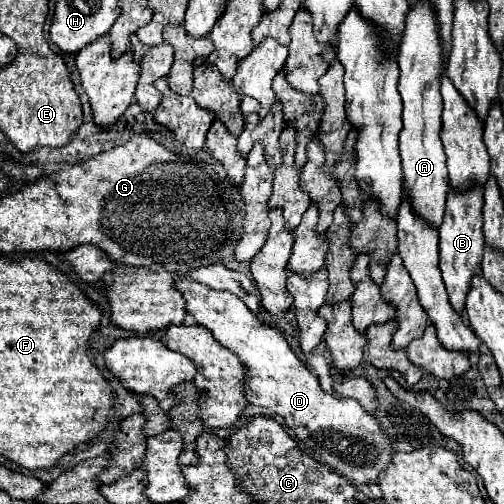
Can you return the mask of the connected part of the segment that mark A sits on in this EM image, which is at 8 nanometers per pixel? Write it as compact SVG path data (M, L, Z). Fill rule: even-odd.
M417 2L411 6L405 34L401 38L401 48L397 54L399 64L399 94L403 100L403 130L399 134L399 150L403 160L403 188L405 198L411 204L411 210L421 216L431 228L439 228L445 214L445 200L449 192L447 182L447 166L445 166L445 154L443 144L439 138L441 132L441 94L439 94L439 74L443 70L443 56L441 56L441 38L439 38L439 26L435 20L435 12L429 2Z

